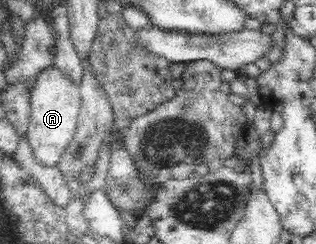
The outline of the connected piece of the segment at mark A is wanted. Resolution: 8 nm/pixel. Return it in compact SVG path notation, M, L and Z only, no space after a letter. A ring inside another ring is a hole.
M50 66L37 75L36 84L30 96L30 107L32 110L26 137L34 159L46 167L56 167L69 142L78 132L78 116L81 108L79 86L75 86L62 75L62 72Z

